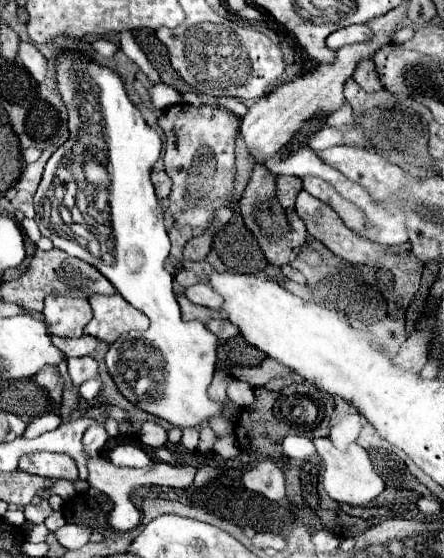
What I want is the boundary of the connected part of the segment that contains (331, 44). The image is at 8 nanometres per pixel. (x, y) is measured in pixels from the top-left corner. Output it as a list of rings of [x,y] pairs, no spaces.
[[[349,25],[345,29],[339,29],[327,37],[327,47],[329,49],[339,49],[343,45],[353,45],[353,43],[363,43],[371,37],[371,29],[367,25]]]

